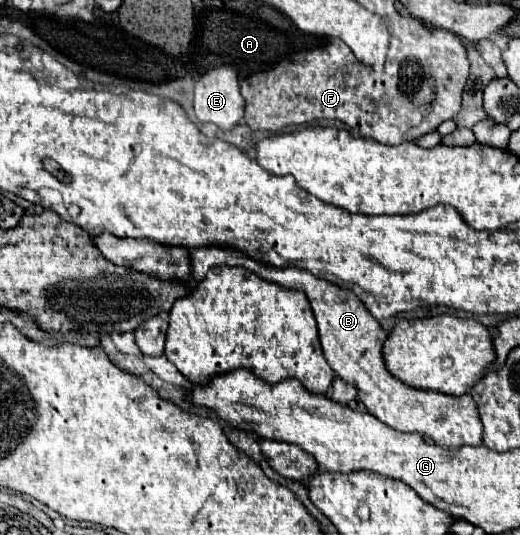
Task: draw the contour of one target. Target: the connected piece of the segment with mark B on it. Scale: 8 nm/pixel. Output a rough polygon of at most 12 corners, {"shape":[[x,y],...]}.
{"shape":[[222,247],[188,249],[192,277],[242,265],[310,299],[324,357],[386,425],[482,445],[474,399],[386,369],[386,333],[338,285]]}

